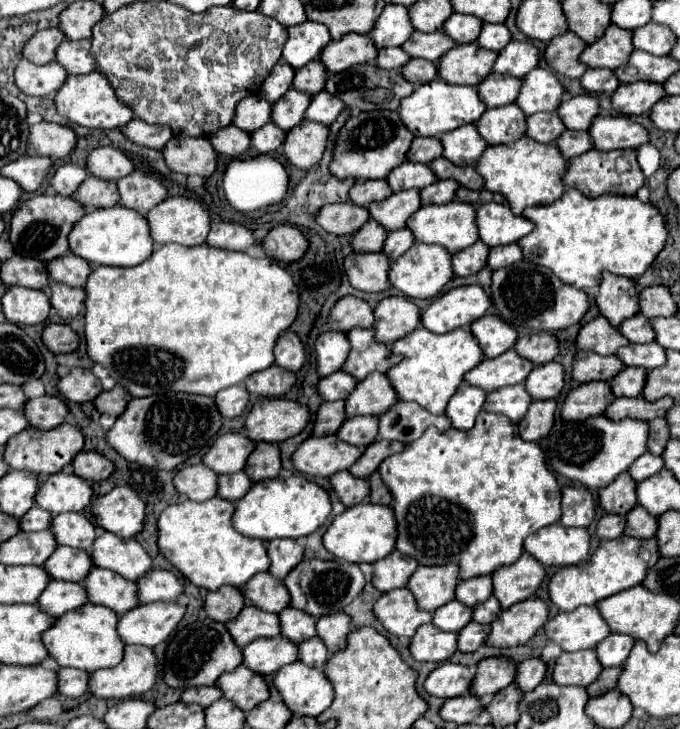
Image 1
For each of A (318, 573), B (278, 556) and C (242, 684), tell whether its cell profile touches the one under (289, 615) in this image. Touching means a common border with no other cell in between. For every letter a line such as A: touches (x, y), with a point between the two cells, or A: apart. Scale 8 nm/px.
A: touches (303, 611)
B: apart
C: apart

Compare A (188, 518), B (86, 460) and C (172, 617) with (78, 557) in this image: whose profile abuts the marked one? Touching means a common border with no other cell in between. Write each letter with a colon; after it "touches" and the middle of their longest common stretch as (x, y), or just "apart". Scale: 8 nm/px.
A: apart
B: apart
C: apart

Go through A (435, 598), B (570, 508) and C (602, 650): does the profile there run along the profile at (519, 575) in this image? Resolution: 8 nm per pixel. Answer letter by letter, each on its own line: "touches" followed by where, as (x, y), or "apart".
A: apart
B: apart
C: apart

